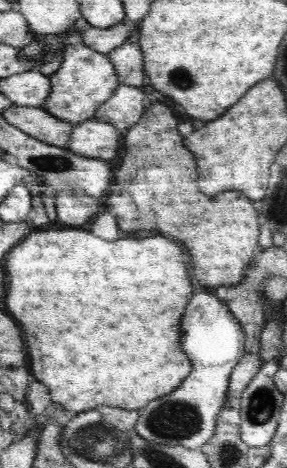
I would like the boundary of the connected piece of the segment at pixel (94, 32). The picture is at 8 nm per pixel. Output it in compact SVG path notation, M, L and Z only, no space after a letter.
M82 16L76 20L76 28L81 35L81 43L99 53L108 54L114 48L125 44L131 36L140 34L139 23L123 20L109 28L91 26Z

